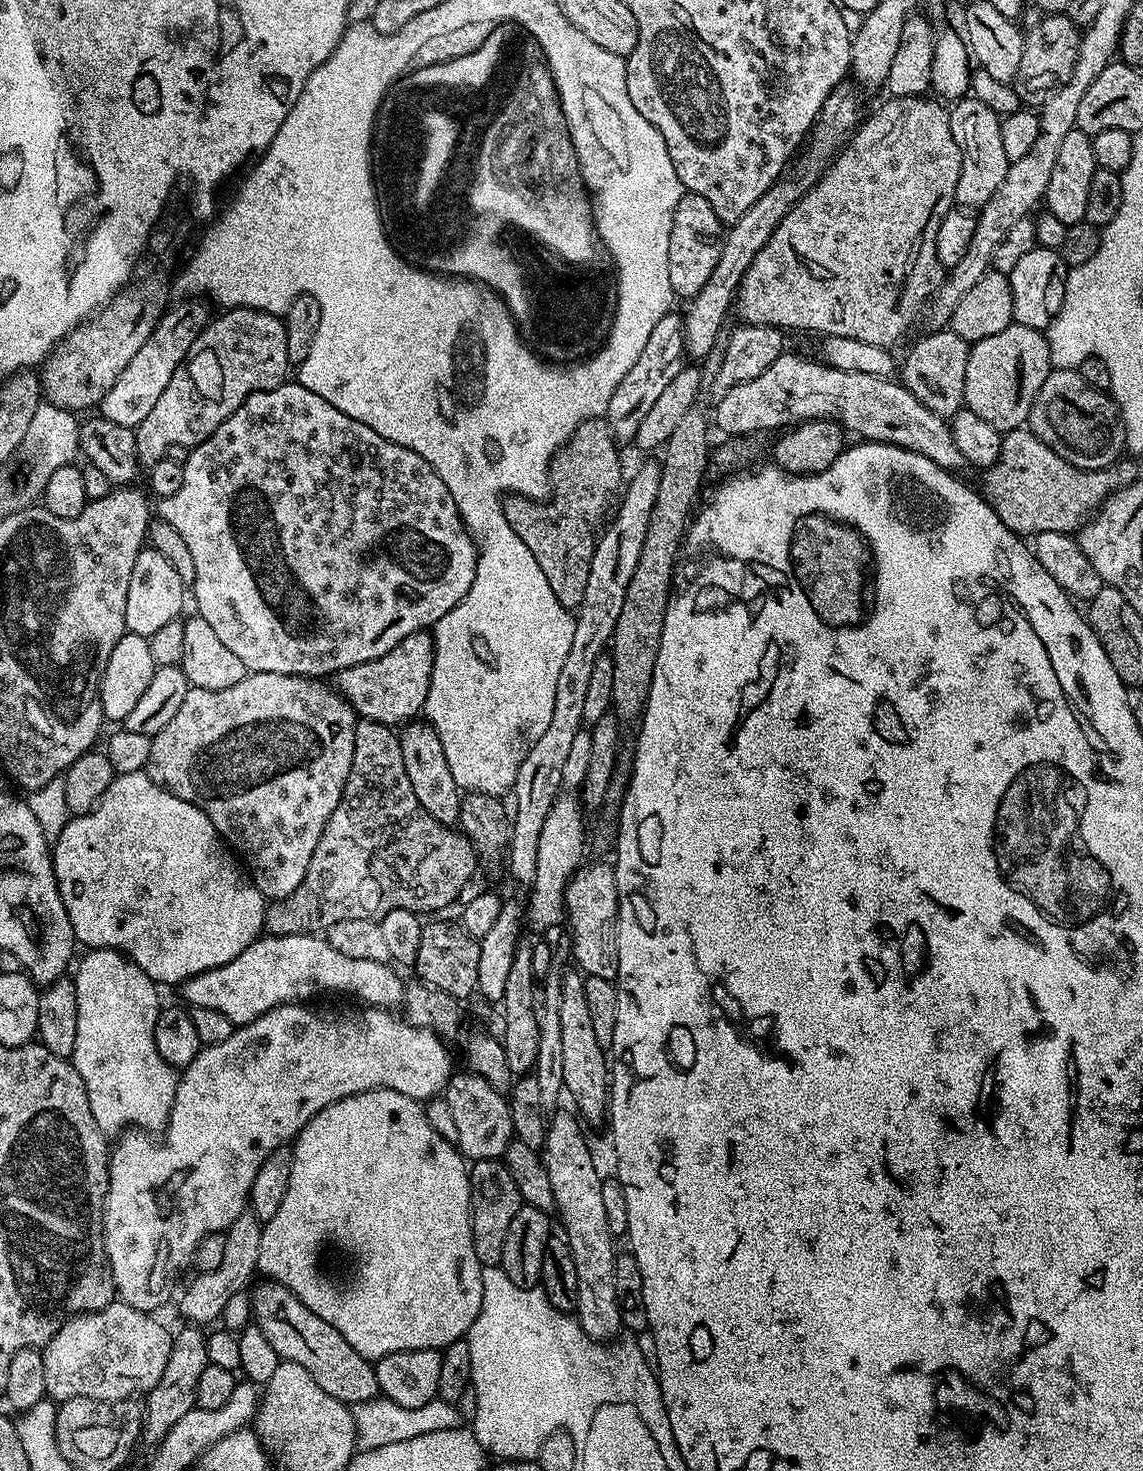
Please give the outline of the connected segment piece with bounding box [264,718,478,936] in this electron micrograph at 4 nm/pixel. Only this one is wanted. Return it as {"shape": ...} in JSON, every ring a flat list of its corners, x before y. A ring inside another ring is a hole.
{"shape":[[360,718,356,721,354,758,342,798,334,814,330,814,318,846,314,846,314,858,310,858,310,866,306,866,306,878,302,878,294,894,265,907,264,926,274,936,306,936,323,933,334,926,334,922,346,918,379,921,390,910,399,908,417,914,436,912,461,899,460,891,475,872,478,872,478,861,472,841,459,831,439,824,422,810,422,802,418,802,406,774,399,735,389,725]]}

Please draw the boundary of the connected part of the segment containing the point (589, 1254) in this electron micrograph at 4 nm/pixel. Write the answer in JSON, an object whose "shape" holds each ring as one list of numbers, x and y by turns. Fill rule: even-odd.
{"shape":[[571,1111,559,1112,555,1113,557,1116,553,1120,551,1117,547,1121,542,1159,550,1174,550,1186,556,1195,559,1211,564,1211,564,1224,568,1227,568,1248,578,1270,578,1298,574,1315,580,1321,582,1330,592,1340,612,1342,617,1339,615,1336,622,1332,620,1303,614,1282,614,1266,618,1252,617,1249,612,1249,614,1237,610,1226,606,1226,606,1205,602,1203,602,1176,596,1173,592,1152,580,1130,581,1121]]}

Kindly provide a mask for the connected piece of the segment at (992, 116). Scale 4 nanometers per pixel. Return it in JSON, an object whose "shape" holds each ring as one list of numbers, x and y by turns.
{"shape":[[968,94,957,99,951,105,948,121,954,134,954,142,958,142,958,150,962,154,962,170,956,187,955,203,960,206,979,206,984,204,1002,186,1002,178,1006,178,1009,161,1002,147,1000,133,1001,117,986,102,977,100]]}

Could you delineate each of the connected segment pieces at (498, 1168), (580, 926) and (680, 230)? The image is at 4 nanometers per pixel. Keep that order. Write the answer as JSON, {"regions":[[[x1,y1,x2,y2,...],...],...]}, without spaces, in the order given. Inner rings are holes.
{"regions":[[[474,1160,468,1170,470,1182,470,1214,472,1215,472,1237,474,1254,480,1265,486,1268,497,1267,502,1258,502,1242,506,1242,506,1230,514,1214,521,1206,520,1191,514,1186,510,1170,499,1160]],[[600,863,594,865,592,868,587,868,587,866,577,869,575,875,569,880,567,887,565,888,564,894,564,916,567,922,568,918,568,932,572,935,572,956,576,959,575,967,579,969,584,976,597,976,598,978,606,978,607,980,615,981,616,978,616,920,617,920,617,910,620,905,620,899,618,898,617,892,617,882,616,882,616,872,615,867,611,863]],[[685,191,674,210,670,226,670,286,677,297,691,298,710,282,714,266,722,254,726,228,710,202,694,192]]]}

